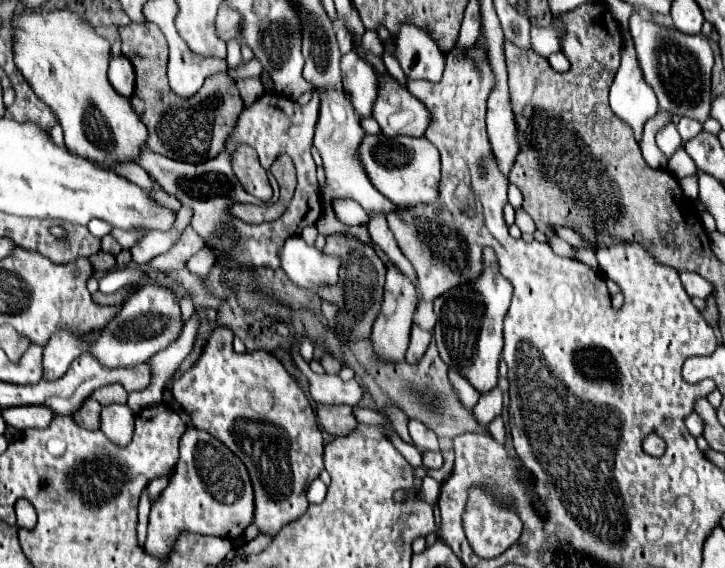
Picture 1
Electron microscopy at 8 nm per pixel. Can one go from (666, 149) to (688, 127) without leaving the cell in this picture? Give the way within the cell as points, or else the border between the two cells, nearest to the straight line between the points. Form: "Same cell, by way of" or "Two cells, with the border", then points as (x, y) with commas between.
Two cells, with the border (671, 123), (674, 123), (674, 126), (676, 126), (678, 132), (680, 132), (680, 136), (682, 136), (683, 143)

